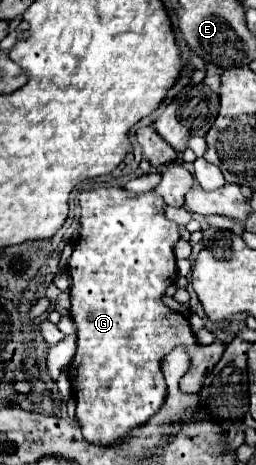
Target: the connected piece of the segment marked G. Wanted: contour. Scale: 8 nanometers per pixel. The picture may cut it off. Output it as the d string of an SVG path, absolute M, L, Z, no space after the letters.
M105 186L105 188L97 188L97 190L87 190L81 194L79 198L79 204L81 204L81 220L79 220L79 240L77 240L77 246L75 246L75 252L71 256L71 266L69 266L69 272L71 272L71 278L73 278L73 286L71 286L71 316L77 324L77 354L73 358L73 364L69 368L71 372L71 386L73 386L73 396L77 398L77 418L83 426L83 436L87 442L93 442L93 444L103 444L103 446L109 446L109 444L115 444L117 440L123 438L125 432L129 432L131 428L137 428L139 424L147 422L147 418L151 418L163 404L165 400L165 394L167 394L167 388L165 388L165 380L163 380L163 374L161 374L161 360L177 346L183 346L189 356L191 356L191 366L189 370L185 372L183 376L183 390L185 392L199 392L201 386L203 386L203 380L205 376L215 368L215 364L221 360L223 356L223 350L225 346L221 342L215 342L211 346L199 346L193 332L191 332L191 326L189 326L189 320L181 314L181 312L175 312L171 308L167 308L163 302L161 302L161 296L165 294L167 286L171 286L175 280L177 280L177 264L175 264L175 254L173 254L173 248L175 244L179 242L181 234L179 234L179 226L171 220L165 218L165 202L161 196L157 196L155 192L147 192L147 194L129 194L125 192L123 188L119 186Z

